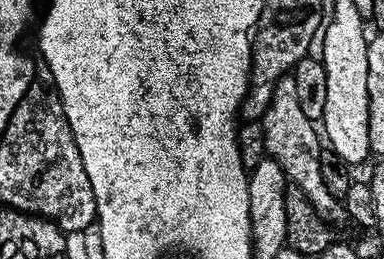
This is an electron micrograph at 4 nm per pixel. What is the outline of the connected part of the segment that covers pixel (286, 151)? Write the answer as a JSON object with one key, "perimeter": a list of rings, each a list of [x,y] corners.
{"perimeter":[[[292,76],[275,82],[274,93],[270,96],[266,115],[260,121],[267,155],[275,158],[280,168],[284,168],[287,179],[298,186],[300,192],[308,196],[312,208],[316,208],[316,212],[320,212],[322,218],[334,224],[343,220],[343,203],[334,198],[332,192],[328,192],[328,187],[324,184],[324,176],[320,176],[320,156],[324,149],[324,142],[320,137],[319,127],[310,122],[308,116],[304,116],[304,111],[300,109],[300,103],[296,100],[296,80]]]}

